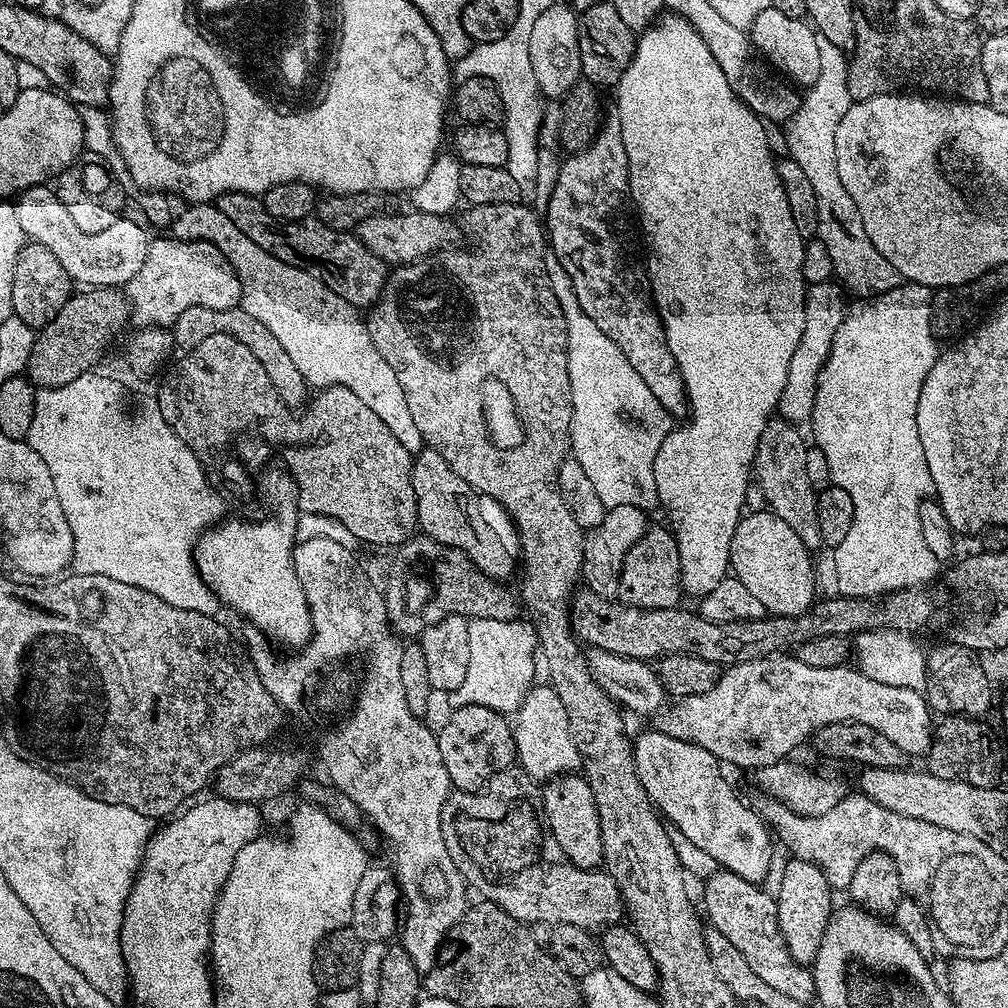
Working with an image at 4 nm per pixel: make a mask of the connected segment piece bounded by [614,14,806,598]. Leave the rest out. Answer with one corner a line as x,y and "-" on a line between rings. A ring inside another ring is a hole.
664,14
647,32
639,33
636,41
636,53
628,67
619,73
620,85
616,88
616,108
614,114
620,119
622,126
622,142
626,145
628,159
628,190
631,203
638,213
638,224
642,236
648,239
646,244
646,267
648,270
648,287
652,289
652,302
666,334
666,344
670,346
670,354
674,354
674,362
682,374
682,382
688,395
688,414
681,426
673,427
668,433
666,442
662,442
662,450
658,450
658,458
654,458
654,486
659,507
664,507
668,515
667,523
676,538
678,558
680,559
680,587
685,597
699,598
710,594
718,582
729,575
731,543
735,528
746,512
745,500
750,485
750,477
754,472
758,442
762,438
768,421
780,407
780,395
786,386
786,374
790,371
790,358
794,350
798,350
798,342
802,339
802,326
806,322
806,302
804,293
806,281
803,274
803,258
806,241
798,234
798,225
794,222
794,214
790,202
786,198
786,190
778,178
776,169
777,157
773,156
766,142
765,121
756,116
744,105
739,91
733,81
714,62
714,54
710,48
690,26
685,16

